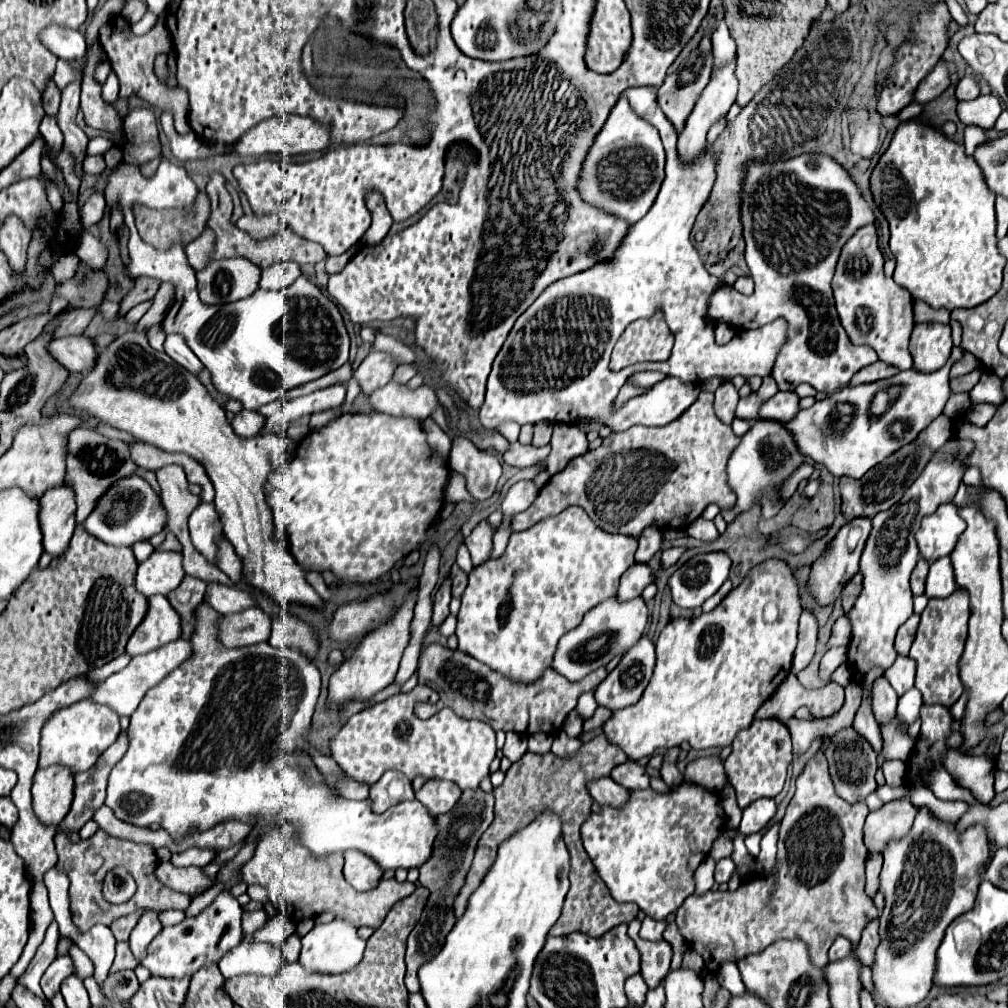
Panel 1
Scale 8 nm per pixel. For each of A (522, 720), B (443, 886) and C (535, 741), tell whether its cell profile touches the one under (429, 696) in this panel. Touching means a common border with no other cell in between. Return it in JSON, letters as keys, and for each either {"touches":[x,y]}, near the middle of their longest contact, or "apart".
{"A":{"touches":[460,717]},"B":{"touches":[470,788]},"C":"apart"}

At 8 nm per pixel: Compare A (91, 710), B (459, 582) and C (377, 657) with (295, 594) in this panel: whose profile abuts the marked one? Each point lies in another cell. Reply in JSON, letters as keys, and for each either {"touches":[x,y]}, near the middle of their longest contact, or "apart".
{"A":"apart","B":"apart","C":"apart"}

